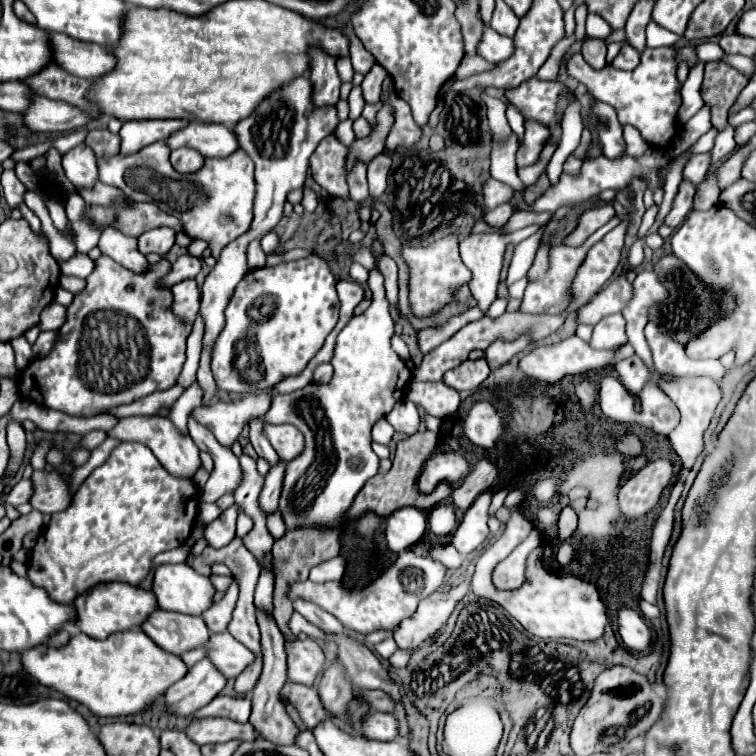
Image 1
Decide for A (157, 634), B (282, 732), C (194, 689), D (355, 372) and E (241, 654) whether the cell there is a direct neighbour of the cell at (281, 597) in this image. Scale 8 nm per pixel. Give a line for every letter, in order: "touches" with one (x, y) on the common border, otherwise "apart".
A: apart
B: touches (277, 626)
C: apart
D: touches (315, 526)
E: apart

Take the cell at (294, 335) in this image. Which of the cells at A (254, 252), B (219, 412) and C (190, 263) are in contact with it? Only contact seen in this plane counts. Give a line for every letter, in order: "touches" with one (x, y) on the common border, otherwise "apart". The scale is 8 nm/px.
A: touches (257, 267)
B: touches (250, 394)
C: apart

